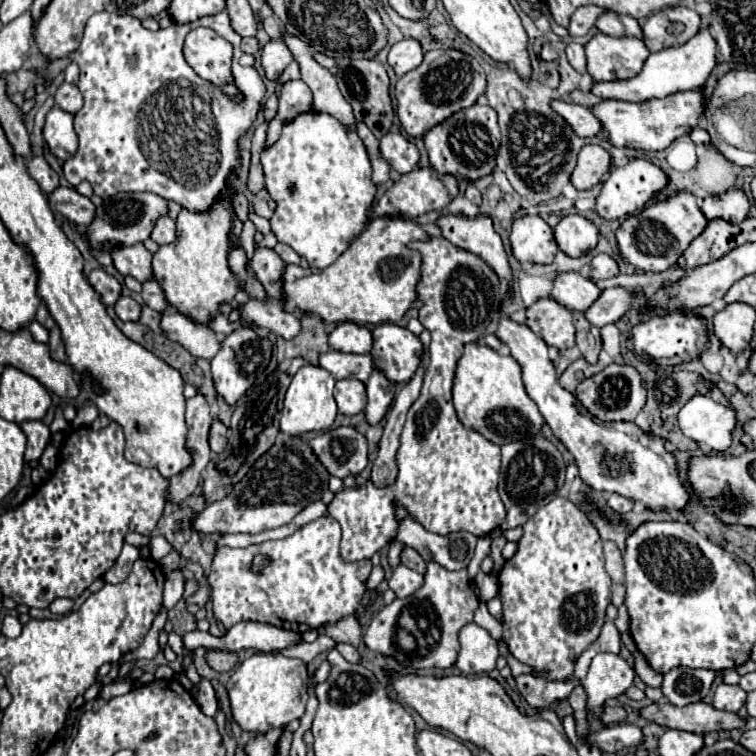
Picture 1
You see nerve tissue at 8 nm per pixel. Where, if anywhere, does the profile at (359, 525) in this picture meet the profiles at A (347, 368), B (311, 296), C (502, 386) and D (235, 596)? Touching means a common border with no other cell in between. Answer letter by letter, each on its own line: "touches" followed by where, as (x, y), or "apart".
A: apart
B: touches (421, 263)
C: touches (454, 405)
D: touches (340, 541)

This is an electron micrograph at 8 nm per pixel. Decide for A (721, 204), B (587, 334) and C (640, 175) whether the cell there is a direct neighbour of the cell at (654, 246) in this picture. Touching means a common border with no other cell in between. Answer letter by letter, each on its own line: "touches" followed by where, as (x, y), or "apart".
A: touches (702, 211)
B: apart
C: touches (632, 213)

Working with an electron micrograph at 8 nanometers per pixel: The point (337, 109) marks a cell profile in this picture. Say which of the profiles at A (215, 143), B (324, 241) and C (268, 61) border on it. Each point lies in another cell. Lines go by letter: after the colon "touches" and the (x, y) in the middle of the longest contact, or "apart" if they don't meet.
A: apart
B: touches (336, 118)
C: touches (288, 48)

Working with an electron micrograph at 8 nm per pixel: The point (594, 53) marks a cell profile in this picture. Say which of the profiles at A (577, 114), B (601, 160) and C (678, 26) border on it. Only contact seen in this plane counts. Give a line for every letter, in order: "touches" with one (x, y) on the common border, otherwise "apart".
A: apart
B: apart
C: touches (645, 45)

